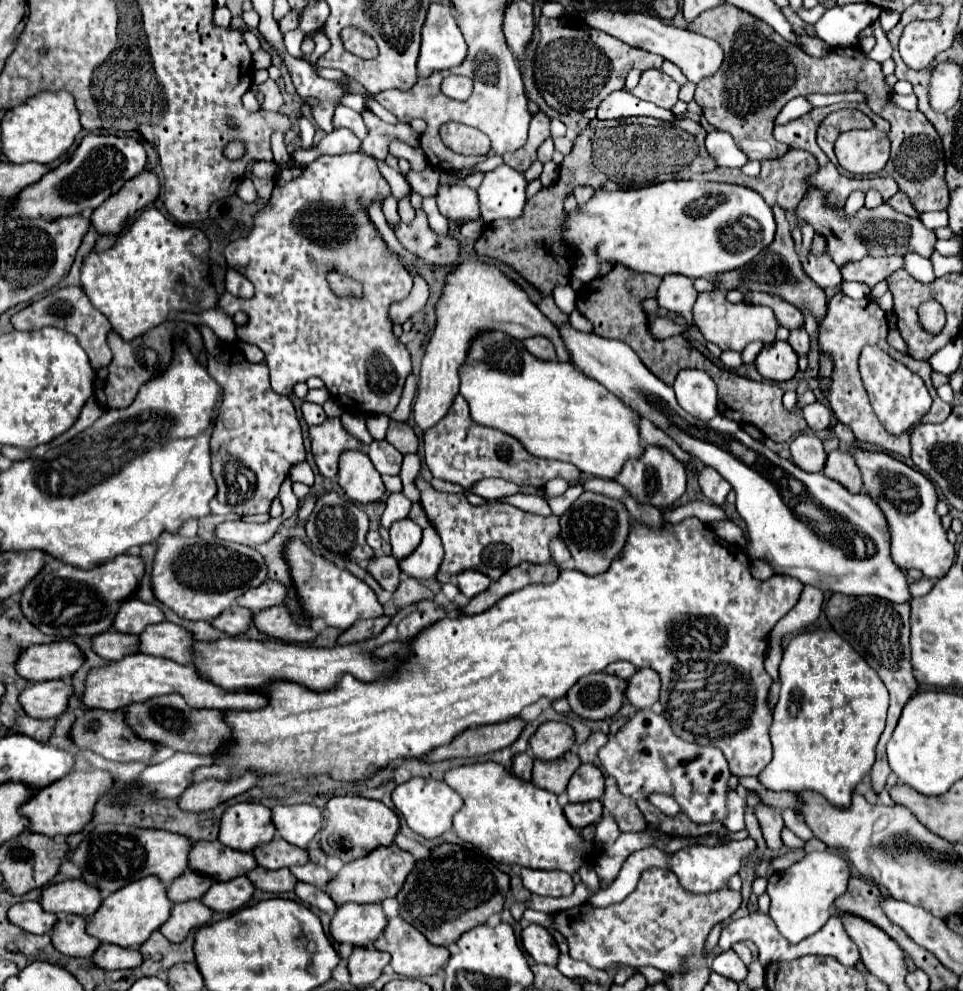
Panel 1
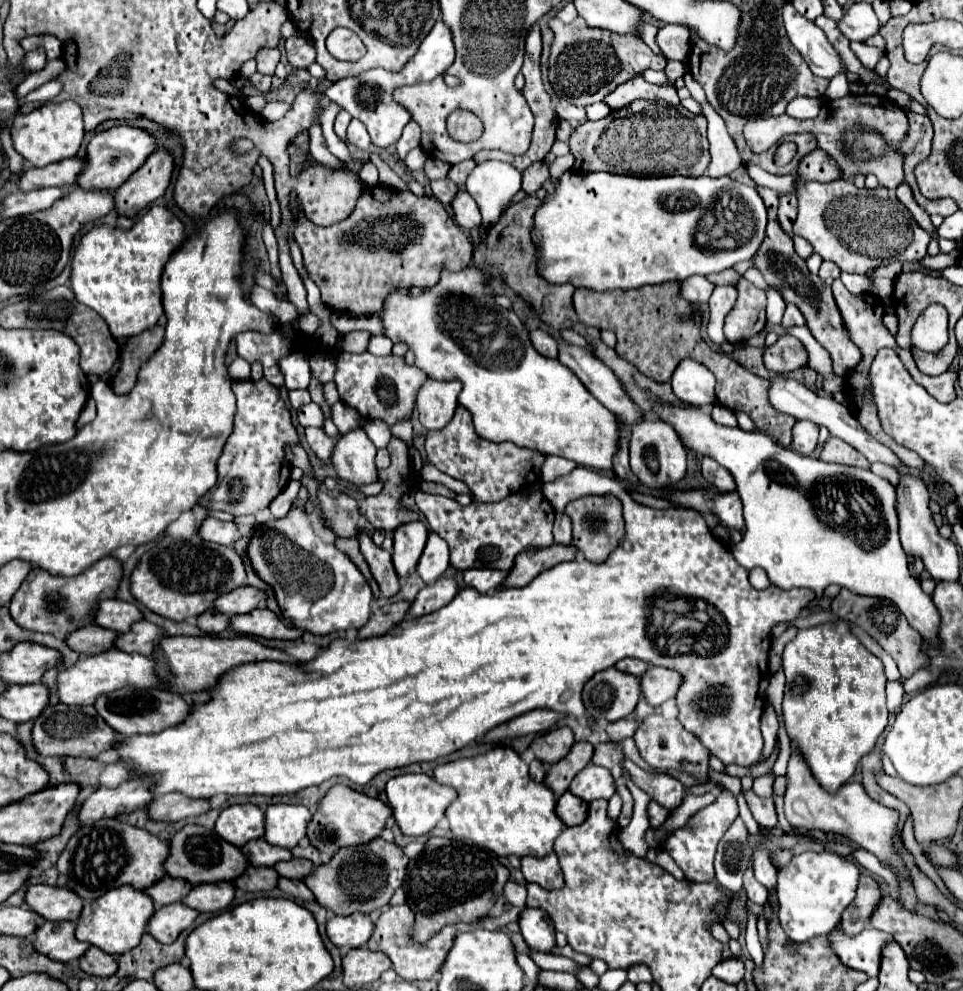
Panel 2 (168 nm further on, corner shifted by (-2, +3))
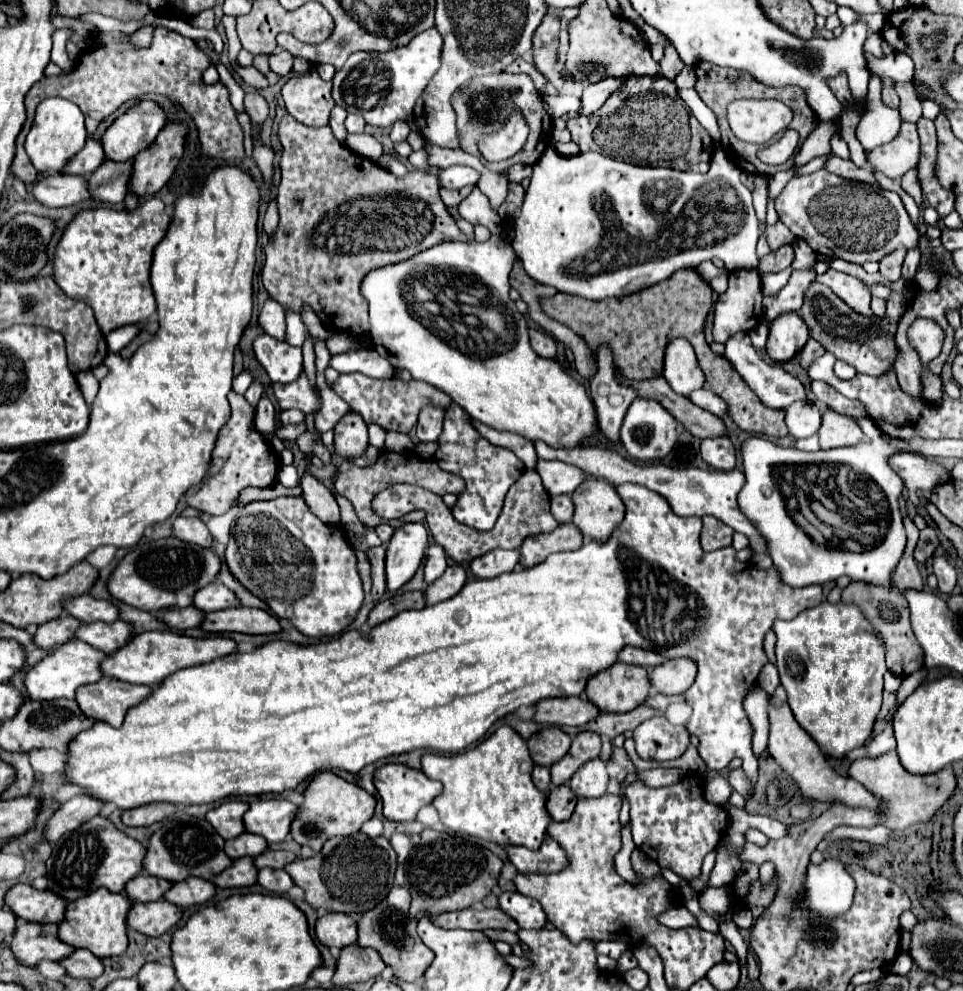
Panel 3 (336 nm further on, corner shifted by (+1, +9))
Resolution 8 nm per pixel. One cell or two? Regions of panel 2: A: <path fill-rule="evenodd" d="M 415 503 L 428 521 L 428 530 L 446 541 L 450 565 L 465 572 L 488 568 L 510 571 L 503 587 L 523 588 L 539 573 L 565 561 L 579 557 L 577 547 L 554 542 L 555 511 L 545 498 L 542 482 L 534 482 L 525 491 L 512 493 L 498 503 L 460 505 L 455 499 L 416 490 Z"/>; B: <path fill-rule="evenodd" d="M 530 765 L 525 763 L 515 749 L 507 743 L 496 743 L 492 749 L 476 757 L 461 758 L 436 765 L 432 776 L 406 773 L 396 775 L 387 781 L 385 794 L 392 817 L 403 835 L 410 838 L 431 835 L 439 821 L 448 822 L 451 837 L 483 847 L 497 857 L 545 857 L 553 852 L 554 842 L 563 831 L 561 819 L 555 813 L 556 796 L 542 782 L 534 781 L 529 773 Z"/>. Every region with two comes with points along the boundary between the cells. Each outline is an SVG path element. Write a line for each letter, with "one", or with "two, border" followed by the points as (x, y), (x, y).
A: two, border (554, 542), (548, 546), (523, 550), (513, 561), (510, 570)
B: two, border (431, 776), (441, 784), (450, 786), (456, 793), (456, 797), (444, 811), (445, 820)

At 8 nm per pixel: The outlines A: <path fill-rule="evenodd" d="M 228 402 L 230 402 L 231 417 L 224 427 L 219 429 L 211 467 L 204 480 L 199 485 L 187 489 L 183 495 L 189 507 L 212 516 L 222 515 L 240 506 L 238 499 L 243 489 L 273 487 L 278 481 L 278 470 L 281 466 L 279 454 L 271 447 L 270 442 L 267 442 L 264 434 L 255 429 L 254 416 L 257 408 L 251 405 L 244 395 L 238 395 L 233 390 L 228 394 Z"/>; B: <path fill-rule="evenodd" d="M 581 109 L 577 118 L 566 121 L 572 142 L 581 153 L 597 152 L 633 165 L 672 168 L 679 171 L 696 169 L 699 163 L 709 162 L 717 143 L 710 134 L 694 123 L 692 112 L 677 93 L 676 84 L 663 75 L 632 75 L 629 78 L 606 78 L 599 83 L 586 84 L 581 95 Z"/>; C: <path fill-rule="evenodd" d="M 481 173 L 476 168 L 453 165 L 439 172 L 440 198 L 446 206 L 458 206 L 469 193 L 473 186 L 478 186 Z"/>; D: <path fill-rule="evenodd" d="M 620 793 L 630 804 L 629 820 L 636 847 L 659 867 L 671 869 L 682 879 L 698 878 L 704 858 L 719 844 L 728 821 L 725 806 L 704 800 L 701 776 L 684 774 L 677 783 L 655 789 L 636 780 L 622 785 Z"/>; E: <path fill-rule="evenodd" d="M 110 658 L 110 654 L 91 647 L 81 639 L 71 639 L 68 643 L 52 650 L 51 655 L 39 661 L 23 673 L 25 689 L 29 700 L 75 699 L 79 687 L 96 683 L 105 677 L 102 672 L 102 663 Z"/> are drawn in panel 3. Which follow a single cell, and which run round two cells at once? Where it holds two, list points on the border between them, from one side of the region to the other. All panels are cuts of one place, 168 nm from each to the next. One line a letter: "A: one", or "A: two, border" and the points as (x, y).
A: one
B: two, border (626, 78), (622, 86), (595, 112), (578, 115)
C: two, border (439, 186), (445, 186), (448, 189), (462, 188), (467, 185), (472, 186)
D: one
E: one

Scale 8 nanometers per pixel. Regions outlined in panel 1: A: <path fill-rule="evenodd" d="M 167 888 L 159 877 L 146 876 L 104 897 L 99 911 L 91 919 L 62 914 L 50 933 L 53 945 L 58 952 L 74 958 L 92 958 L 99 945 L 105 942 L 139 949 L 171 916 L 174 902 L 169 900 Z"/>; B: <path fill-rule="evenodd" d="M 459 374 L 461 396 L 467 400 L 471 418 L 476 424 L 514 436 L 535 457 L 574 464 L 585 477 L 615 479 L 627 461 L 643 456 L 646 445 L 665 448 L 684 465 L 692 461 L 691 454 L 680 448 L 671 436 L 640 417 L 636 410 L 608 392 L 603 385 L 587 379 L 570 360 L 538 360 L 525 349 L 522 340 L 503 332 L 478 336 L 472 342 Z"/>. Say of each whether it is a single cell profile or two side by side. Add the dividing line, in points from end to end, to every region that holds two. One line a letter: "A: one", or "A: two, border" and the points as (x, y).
A: two, border (88, 919), (86, 931), (102, 942)
B: two, border (641, 417), (639, 421), (639, 435), (645, 445)

